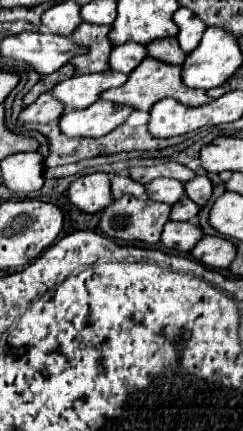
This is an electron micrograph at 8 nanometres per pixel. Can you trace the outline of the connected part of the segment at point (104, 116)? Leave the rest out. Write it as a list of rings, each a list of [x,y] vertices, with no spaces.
[[[98,99],[82,111],[70,111],[60,117],[60,129],[68,137],[104,137],[122,125],[134,109],[128,105],[112,105]]]

